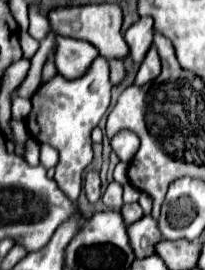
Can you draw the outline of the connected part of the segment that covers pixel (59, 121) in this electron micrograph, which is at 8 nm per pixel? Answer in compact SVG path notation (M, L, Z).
M98 55L82 77L64 79L62 75L54 75L50 81L42 83L32 95L32 111L26 117L26 127L30 129L30 135L38 143L50 143L54 149L58 149L60 159L56 165L54 181L70 201L78 199L82 171L92 161L90 133L110 105L112 83L108 79L106 63L108 61Z

